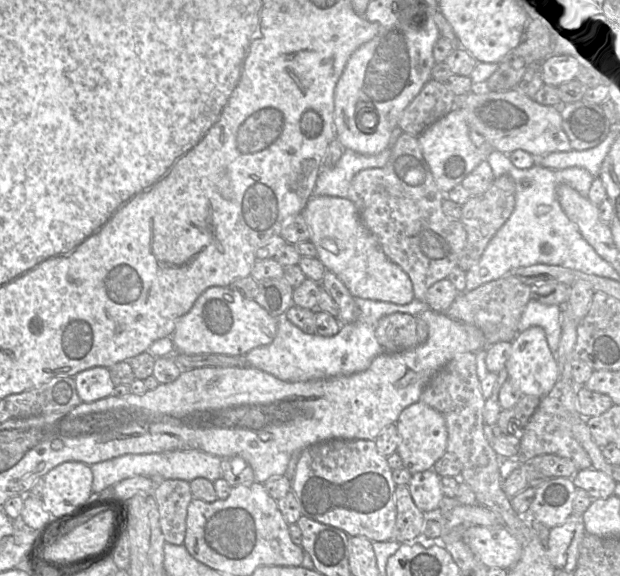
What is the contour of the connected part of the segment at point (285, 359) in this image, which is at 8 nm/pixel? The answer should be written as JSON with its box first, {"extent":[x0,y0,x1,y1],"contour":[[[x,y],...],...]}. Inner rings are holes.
{"extent":[244,297,429,382],"contour":[[[354,297],[359,308],[359,316],[353,323],[342,325],[340,331],[331,337],[318,334],[307,334],[290,322],[286,316],[277,319],[277,333],[268,344],[256,347],[244,355],[247,366],[265,371],[274,377],[287,381],[299,382],[325,379],[336,376],[347,376],[365,371],[373,359],[383,352],[375,331],[378,321],[396,312],[407,313],[418,317],[429,309],[426,302],[413,299],[405,305]]]}

